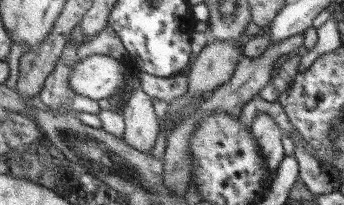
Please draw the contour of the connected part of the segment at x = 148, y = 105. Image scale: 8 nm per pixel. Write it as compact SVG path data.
M139 85L123 108L124 141L144 153L150 153L160 136L161 119L152 97Z

